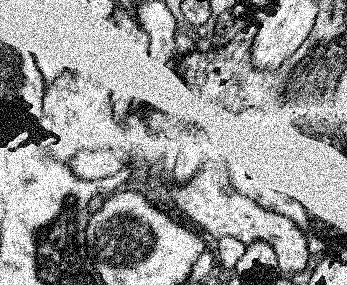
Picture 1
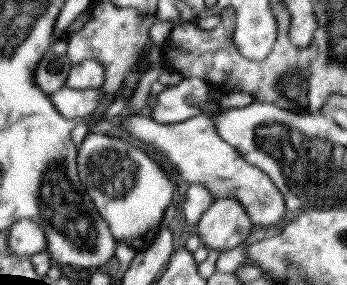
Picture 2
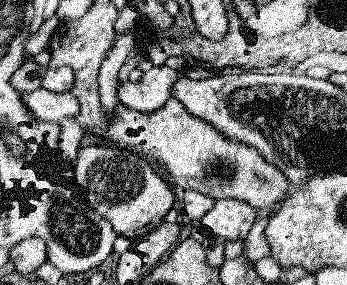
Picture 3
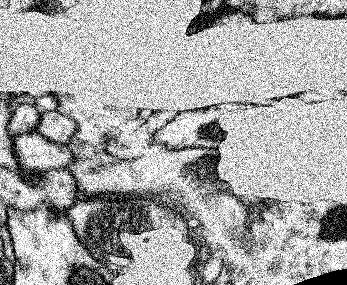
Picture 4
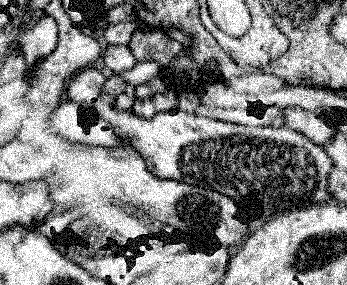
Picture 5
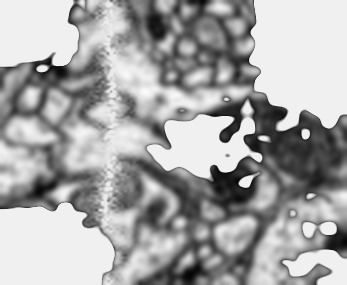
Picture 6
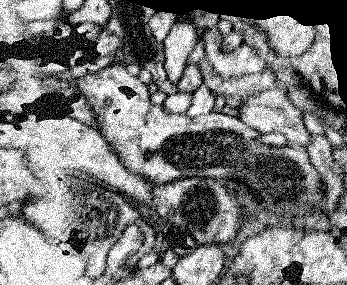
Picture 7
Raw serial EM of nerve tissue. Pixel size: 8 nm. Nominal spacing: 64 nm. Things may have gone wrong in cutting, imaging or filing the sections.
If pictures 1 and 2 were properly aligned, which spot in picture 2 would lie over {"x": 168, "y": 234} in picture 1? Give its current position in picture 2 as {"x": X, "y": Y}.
{"x": 145, "y": 167}

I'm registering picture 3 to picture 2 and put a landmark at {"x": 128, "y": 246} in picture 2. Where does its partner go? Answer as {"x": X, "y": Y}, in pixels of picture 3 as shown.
{"x": 125, "y": 235}

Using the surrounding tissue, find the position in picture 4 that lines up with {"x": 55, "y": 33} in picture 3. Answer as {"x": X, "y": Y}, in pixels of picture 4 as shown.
{"x": 33, "y": 2}

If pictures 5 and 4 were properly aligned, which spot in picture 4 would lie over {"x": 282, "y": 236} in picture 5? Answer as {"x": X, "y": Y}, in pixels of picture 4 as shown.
{"x": 306, "y": 209}

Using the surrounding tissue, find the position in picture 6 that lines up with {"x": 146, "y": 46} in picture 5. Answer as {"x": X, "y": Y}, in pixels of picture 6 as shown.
{"x": 185, "y": 22}

